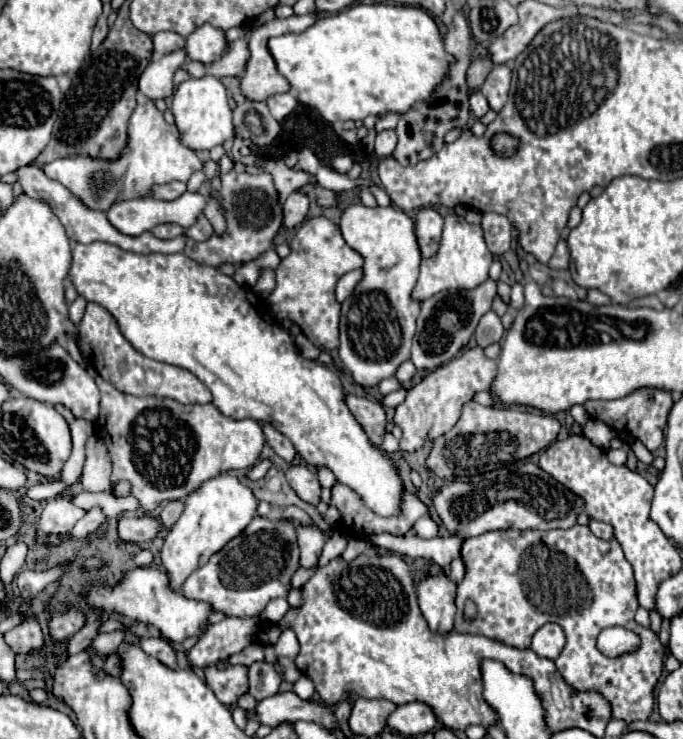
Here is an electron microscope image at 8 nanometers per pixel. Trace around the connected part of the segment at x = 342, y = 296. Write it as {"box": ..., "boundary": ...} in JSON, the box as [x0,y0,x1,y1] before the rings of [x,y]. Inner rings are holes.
{"box":[336,270,362,302],"boundary":[[[354,270],[354,272],[344,274],[344,276],[338,280],[338,284],[336,284],[336,300],[338,300],[338,302],[346,300],[346,296],[352,294],[352,290],[354,290],[354,286],[358,284],[360,278],[362,278],[362,270]]]}

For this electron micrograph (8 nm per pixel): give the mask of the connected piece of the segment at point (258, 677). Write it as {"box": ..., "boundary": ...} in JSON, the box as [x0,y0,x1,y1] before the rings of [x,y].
{"box":[248,660,282,702],"boundary":[[[262,660],[262,662],[254,662],[252,666],[248,666],[248,682],[250,682],[250,694],[260,702],[268,696],[274,696],[282,680],[274,664],[268,660]]]}

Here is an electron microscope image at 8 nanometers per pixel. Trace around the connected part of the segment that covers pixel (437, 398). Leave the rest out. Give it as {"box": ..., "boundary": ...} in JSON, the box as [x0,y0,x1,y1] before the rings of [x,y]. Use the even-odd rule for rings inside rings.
{"box":[394,346,496,452],"boundary":[[[480,346],[462,350],[460,356],[424,376],[418,384],[408,390],[406,400],[396,408],[394,414],[394,424],[400,426],[404,432],[400,438],[400,450],[416,452],[424,446],[426,440],[436,440],[438,436],[446,434],[458,422],[464,404],[470,402],[476,392],[490,390],[494,378],[496,362],[488,360]]]}

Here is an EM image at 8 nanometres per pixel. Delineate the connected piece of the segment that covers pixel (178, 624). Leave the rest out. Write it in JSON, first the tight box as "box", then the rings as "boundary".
{"box":[86,568,212,642],"boundary":[[[136,568],[132,570],[124,582],[120,582],[116,588],[112,590],[100,590],[100,588],[92,588],[86,596],[88,604],[92,608],[100,608],[106,612],[118,612],[124,614],[132,620],[150,624],[154,628],[160,630],[160,634],[166,640],[172,642],[182,642],[190,636],[202,636],[208,628],[208,616],[212,614],[212,604],[208,602],[198,602],[198,600],[188,600],[184,598],[178,590],[174,590],[170,586],[170,578],[166,572],[158,570],[158,568]]]}

